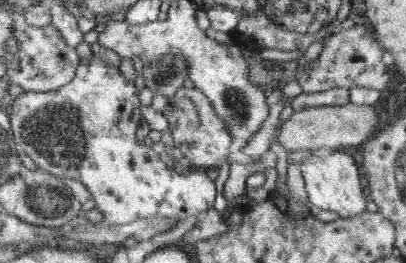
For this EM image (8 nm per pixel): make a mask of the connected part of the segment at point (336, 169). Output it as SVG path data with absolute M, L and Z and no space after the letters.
M337 149L332 151L312 152L300 165L302 179L308 195L308 201L318 209L335 211L339 217L351 218L365 212L367 199L361 188L363 174L355 157L347 151Z

